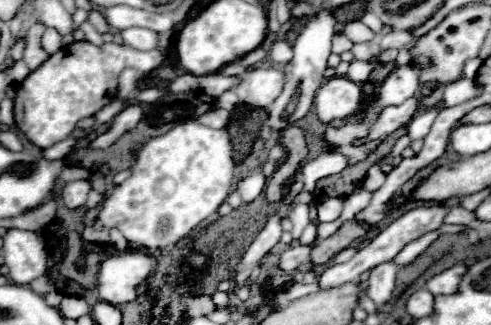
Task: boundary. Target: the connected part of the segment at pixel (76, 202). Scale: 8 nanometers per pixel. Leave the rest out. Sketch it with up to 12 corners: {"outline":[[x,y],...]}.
{"outline":[[72,181],[62,189],[62,201],[68,209],[86,203],[88,181]]}

